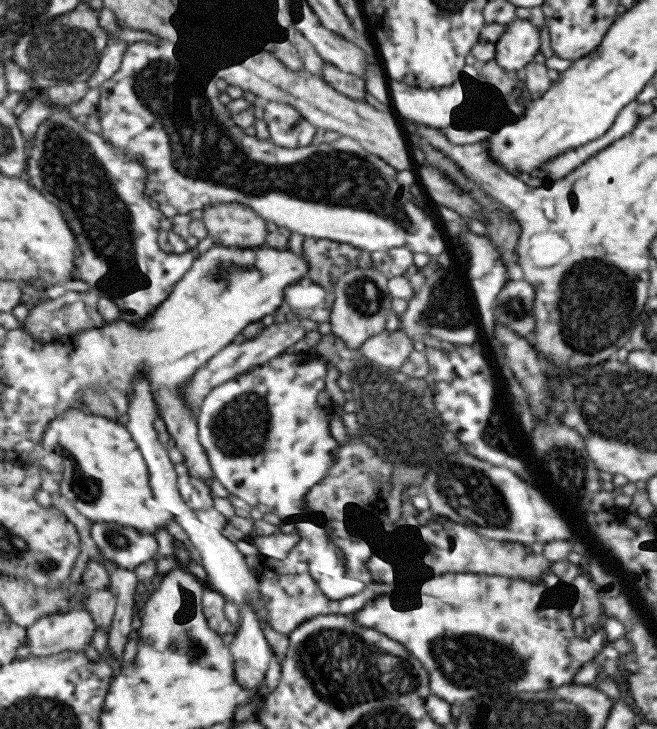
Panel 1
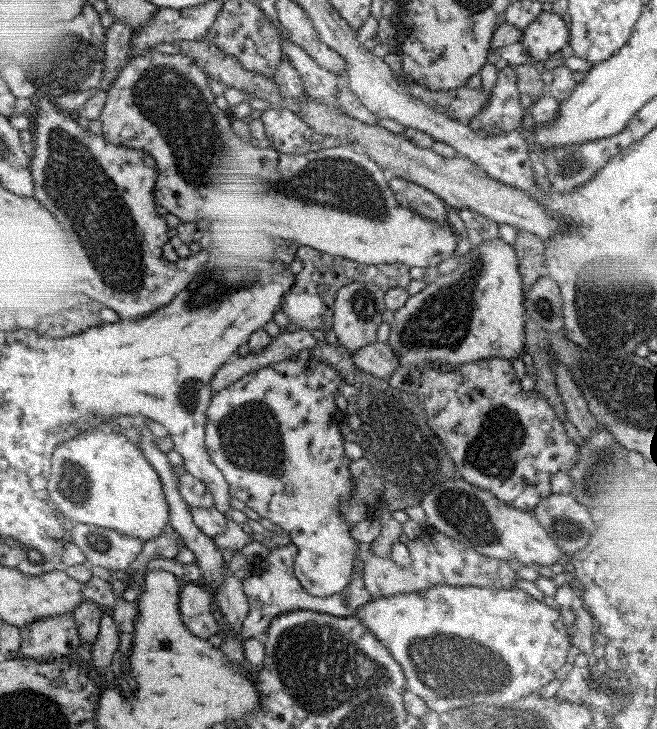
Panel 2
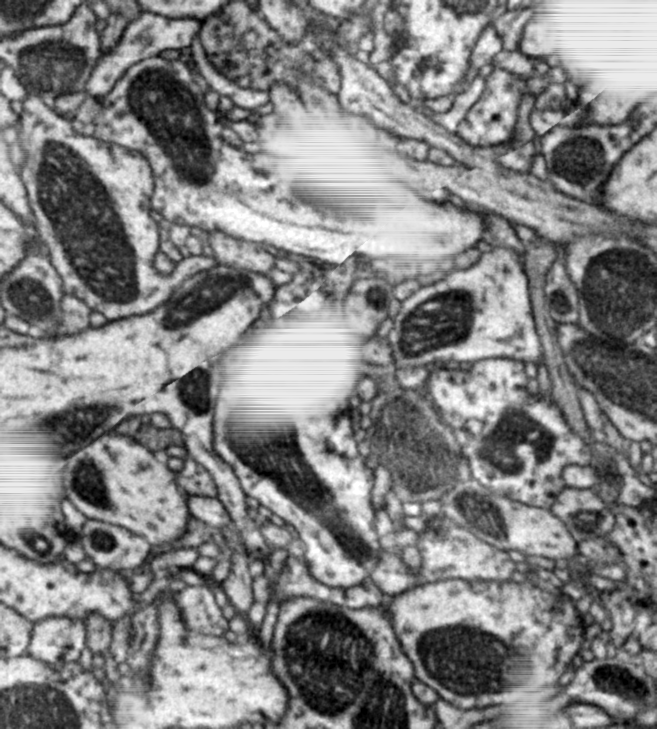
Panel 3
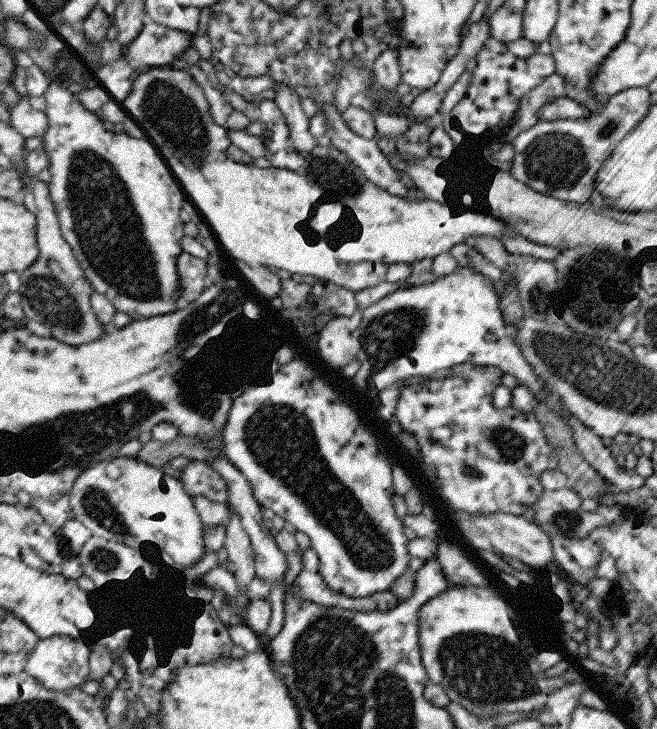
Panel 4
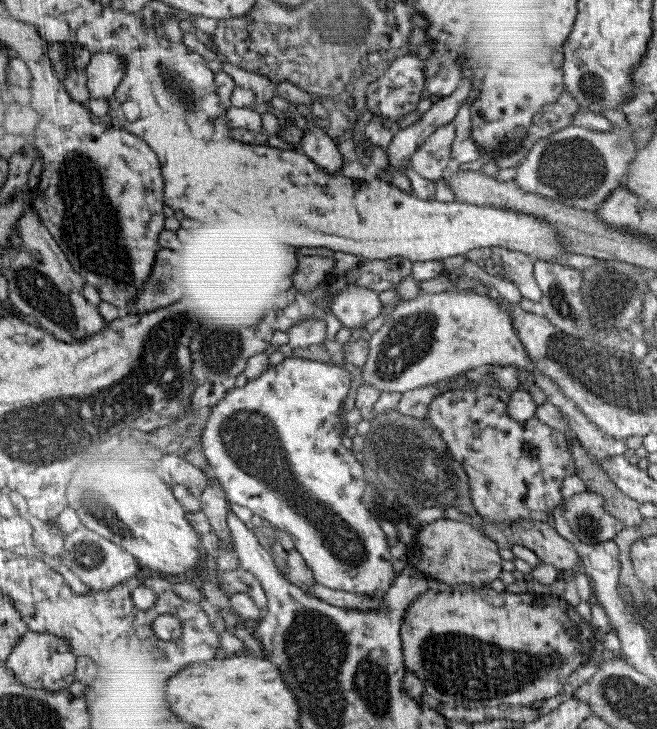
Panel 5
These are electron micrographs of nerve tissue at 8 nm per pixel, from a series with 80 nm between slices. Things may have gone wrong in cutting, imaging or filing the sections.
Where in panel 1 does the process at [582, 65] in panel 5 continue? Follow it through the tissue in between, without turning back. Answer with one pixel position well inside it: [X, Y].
[576, 23]

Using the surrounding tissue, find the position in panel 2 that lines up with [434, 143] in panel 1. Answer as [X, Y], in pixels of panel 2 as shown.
[459, 141]

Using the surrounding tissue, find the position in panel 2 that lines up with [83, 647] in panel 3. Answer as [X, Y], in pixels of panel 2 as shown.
[74, 653]

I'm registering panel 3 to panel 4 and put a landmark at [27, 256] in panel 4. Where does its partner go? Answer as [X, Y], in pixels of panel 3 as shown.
[4, 254]

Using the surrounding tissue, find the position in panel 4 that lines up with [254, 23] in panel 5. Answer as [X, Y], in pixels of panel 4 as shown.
[240, 15]

